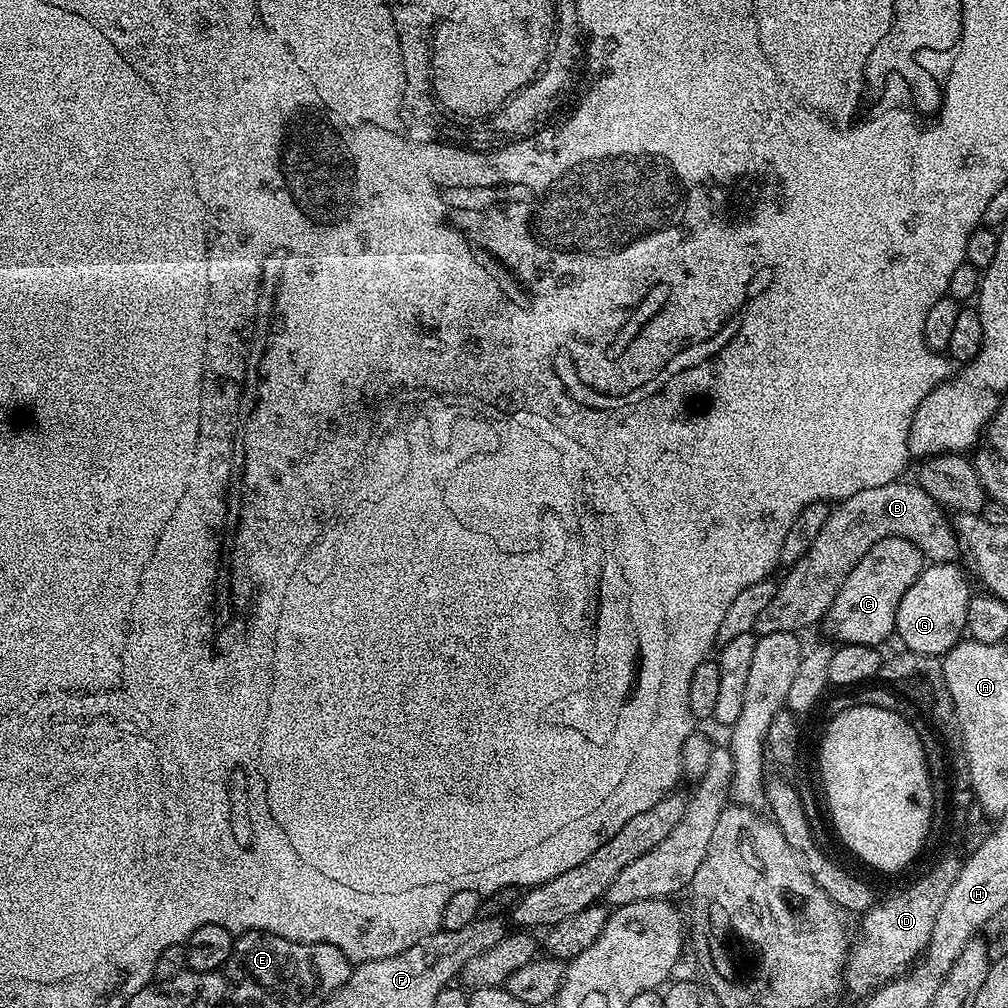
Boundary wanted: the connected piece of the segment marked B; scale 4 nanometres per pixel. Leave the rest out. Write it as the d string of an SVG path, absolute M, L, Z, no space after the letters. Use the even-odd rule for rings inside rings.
M901 478L886 486L858 490L858 494L839 501L829 511L826 526L818 530L818 538L814 538L810 550L806 550L804 557L787 569L788 577L779 581L770 606L762 610L755 627L760 636L771 632L800 634L803 628L819 620L821 623L850 570L854 570L870 546L882 542L882 538L901 536L910 541L928 562L946 564L955 561L956 555L961 555L962 549L949 513L919 484L907 484L906 481Z

